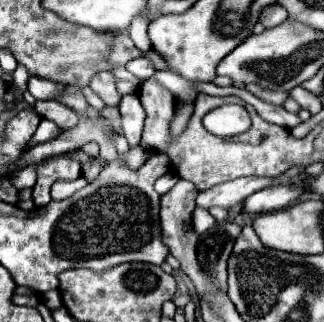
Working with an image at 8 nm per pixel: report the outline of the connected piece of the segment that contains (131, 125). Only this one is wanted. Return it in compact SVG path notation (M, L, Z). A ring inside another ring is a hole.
M131 93L122 96L118 110L122 114L122 128L124 136L130 146L140 144L146 113L141 105L137 93Z

